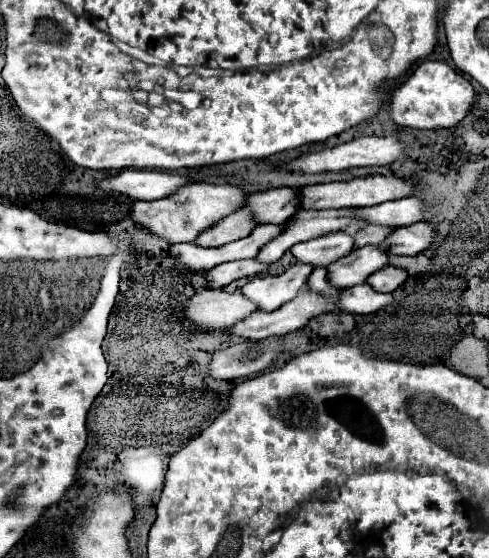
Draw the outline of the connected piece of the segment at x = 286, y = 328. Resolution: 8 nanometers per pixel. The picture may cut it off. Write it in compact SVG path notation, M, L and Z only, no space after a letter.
M313 268L307 286L309 286L309 290L301 290L293 300L289 300L279 310L275 310L275 312L261 312L261 310L253 312L247 318L243 318L241 322L227 328L227 334L235 334L235 336L241 336L245 340L263 340L269 336L285 336L289 332L303 328L305 322L309 322L309 318L333 310L333 294L339 294L339 290L333 290L331 286L327 286L325 268Z

